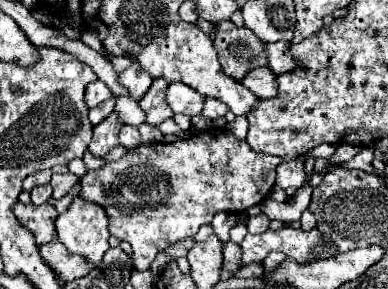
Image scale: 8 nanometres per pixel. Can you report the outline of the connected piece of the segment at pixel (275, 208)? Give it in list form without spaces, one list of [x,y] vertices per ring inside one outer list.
[[[306,183],[304,187],[300,187],[300,189],[296,191],[296,195],[294,195],[290,201],[276,203],[274,199],[266,197],[266,199],[262,201],[262,213],[266,213],[270,219],[278,219],[278,221],[288,221],[288,223],[300,221],[302,211],[308,207],[310,195],[312,195],[312,185]]]

